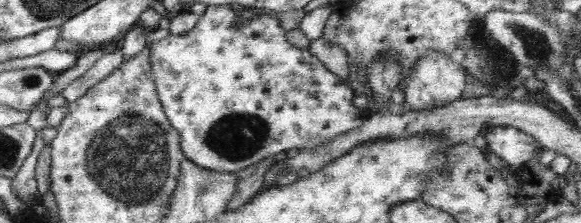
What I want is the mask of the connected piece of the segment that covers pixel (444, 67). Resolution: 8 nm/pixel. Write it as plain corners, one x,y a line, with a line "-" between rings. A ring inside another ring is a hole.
426,50
416,62
412,63
401,80
405,102
413,111
429,111
443,107
460,98
468,79
464,67
452,60
451,54
440,50

